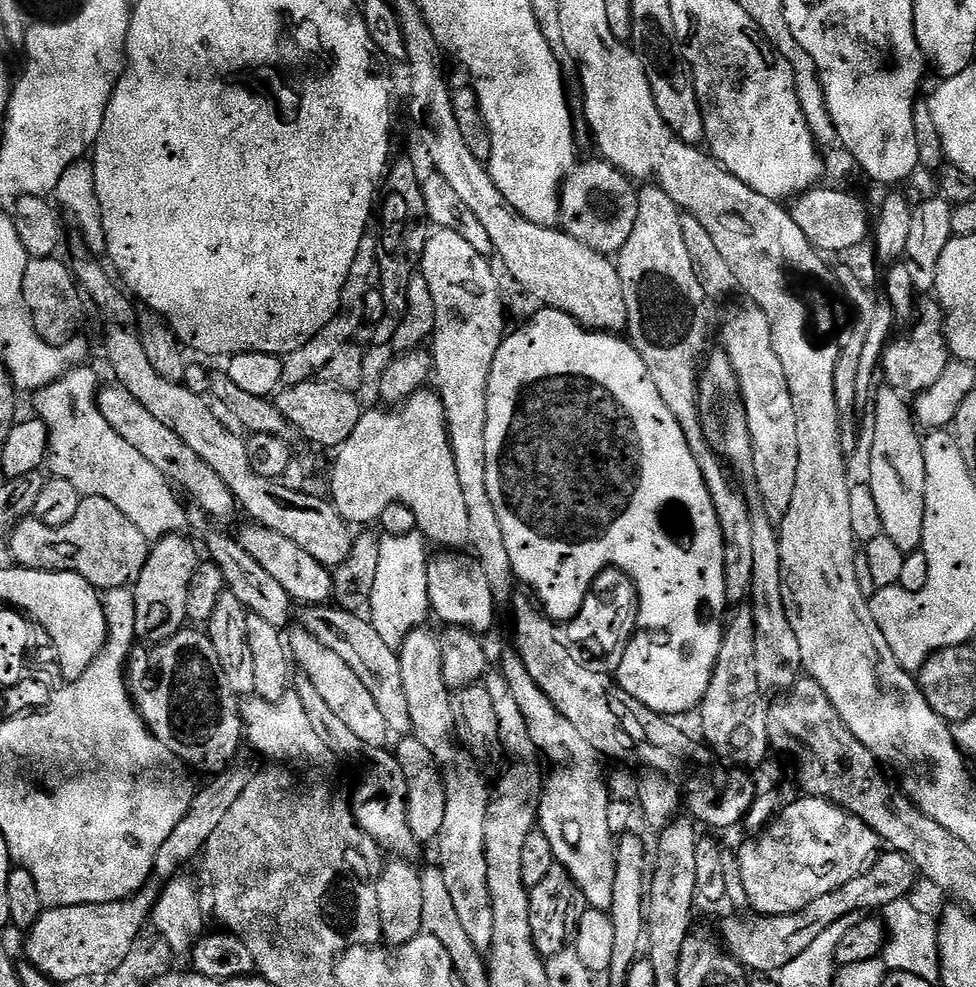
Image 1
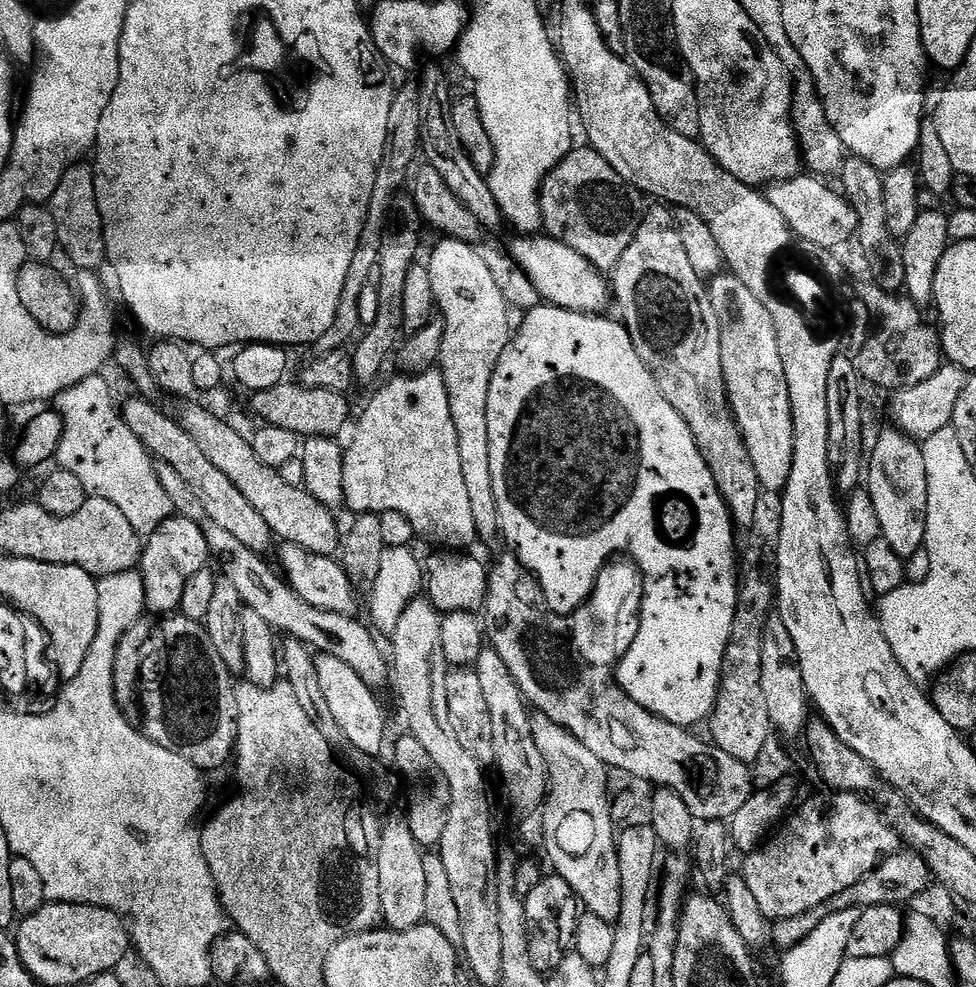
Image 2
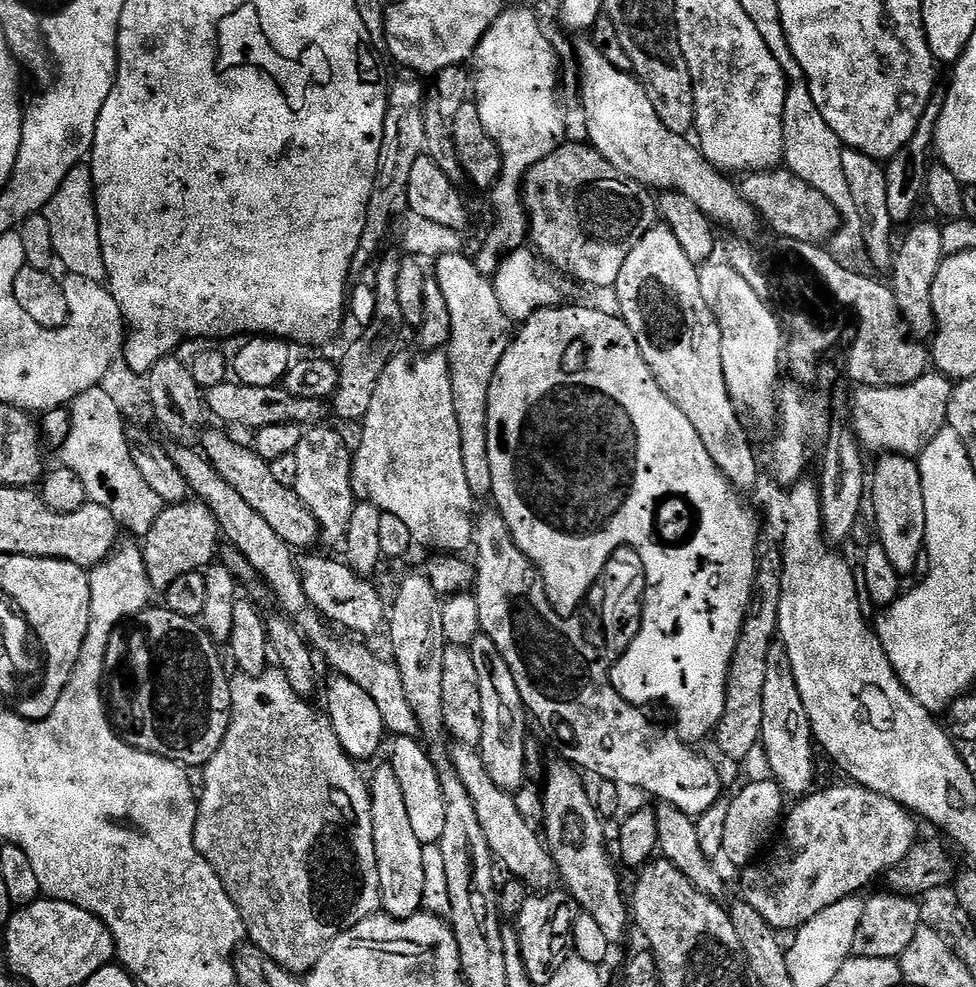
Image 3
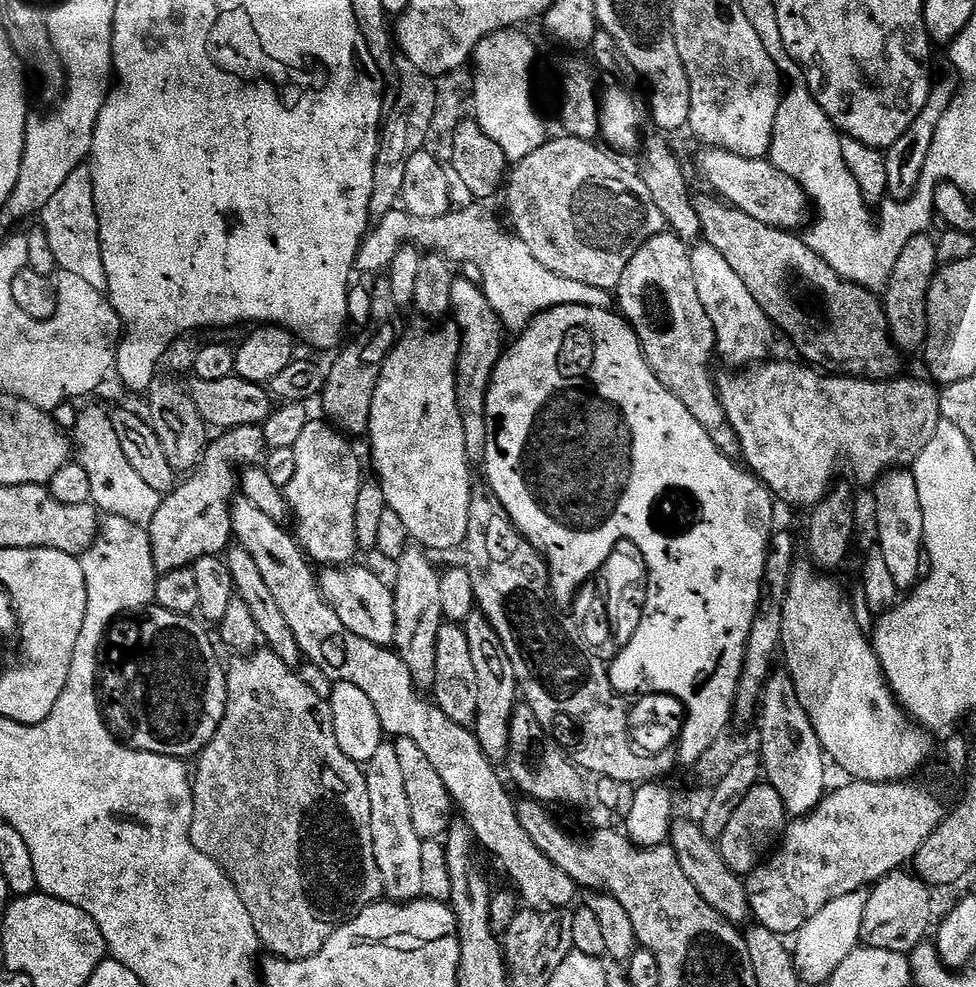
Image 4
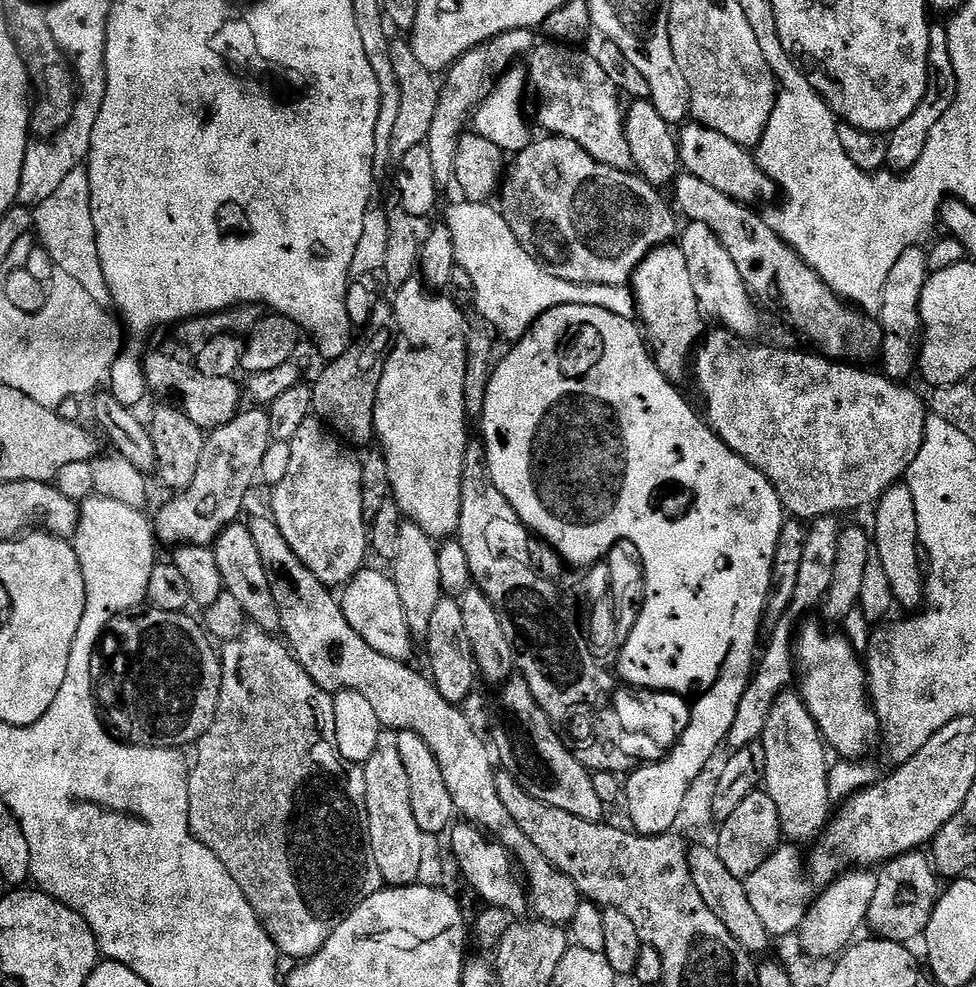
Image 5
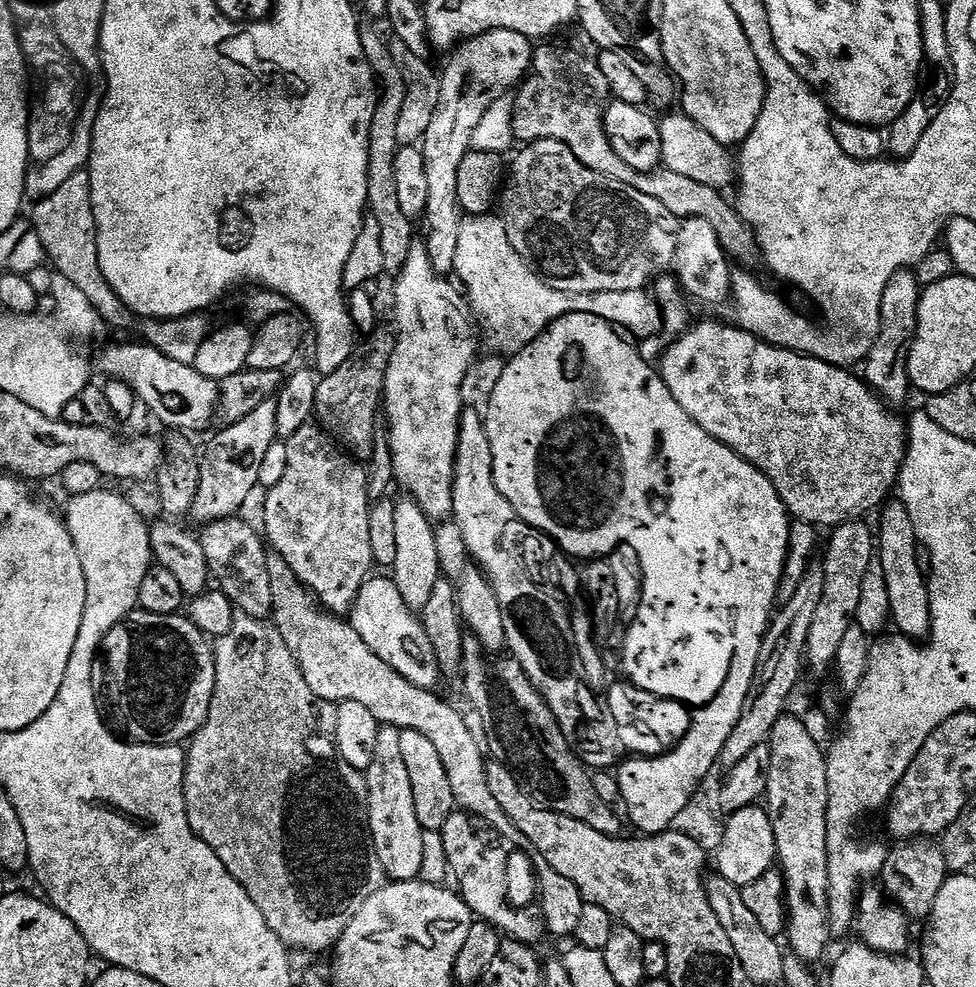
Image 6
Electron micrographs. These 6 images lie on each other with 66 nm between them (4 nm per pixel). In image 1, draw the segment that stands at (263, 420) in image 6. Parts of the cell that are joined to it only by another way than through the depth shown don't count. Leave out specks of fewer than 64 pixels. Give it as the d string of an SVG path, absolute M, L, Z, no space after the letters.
M181 533L159 537L149 549L146 566L132 588L137 637L149 636L152 642L169 640L189 623L186 598L190 595L190 578L194 578L194 570L202 560L186 537Z

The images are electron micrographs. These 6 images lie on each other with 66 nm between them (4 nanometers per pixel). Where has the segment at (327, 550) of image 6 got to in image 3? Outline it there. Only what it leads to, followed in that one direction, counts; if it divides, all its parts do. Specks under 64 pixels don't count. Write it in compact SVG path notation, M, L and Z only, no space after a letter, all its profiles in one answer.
M309 427L302 442L298 442L295 450L298 458L298 482L295 490L310 514L314 514L323 543L339 545L347 534L352 508L358 503L358 497L352 491L354 452L334 429L324 427Z

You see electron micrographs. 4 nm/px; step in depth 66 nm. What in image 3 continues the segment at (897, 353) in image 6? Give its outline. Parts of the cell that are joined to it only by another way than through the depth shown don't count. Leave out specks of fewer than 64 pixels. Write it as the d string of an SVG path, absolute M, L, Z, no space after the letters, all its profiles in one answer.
M939 223L915 224L911 225L913 228L905 234L904 241L901 244L899 241L898 247L895 249L890 273L890 287L905 329L913 337L928 338L936 331L936 319L932 305L934 278L938 278L938 270L946 254L942 250L942 234Z

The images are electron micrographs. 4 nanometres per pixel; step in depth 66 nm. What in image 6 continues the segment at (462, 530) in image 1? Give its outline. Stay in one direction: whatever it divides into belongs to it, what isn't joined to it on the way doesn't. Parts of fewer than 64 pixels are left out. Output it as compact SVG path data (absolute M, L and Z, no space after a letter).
M414 242L410 246L410 252L406 254L406 264L402 270L394 277L396 284L396 328L400 333L394 336L392 345L392 357L388 360L388 369L384 379L384 395L382 397L382 415L388 420L389 444L393 454L393 474L395 483L404 487L407 495L416 505L419 506L428 519L433 522L447 521L452 514L452 503L454 502L454 462L456 461L456 451L458 450L458 426L460 425L460 414L462 411L462 401L460 388L469 375L468 367L472 364L472 355L476 352L476 340L472 337L472 324L474 325L474 313L461 289L455 283L451 284L451 279L445 278L441 273L430 266L430 254L426 254L426 246L423 242Z

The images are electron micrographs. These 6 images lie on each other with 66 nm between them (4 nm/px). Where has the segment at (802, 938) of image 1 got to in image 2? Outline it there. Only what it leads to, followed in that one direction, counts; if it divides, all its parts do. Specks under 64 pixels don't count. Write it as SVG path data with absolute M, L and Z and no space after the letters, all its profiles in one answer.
M901 850L888 856L874 871L866 874L866 878L862 878L862 882L854 882L854 886L842 890L842 894L834 894L834 898L830 898L822 906L818 906L806 914L798 914L798 918L775 921L770 928L770 940L773 940L780 950L793 948L798 946L798 942L802 942L802 938L806 938L806 934L813 933L820 922L830 918L830 914L834 914L838 910L850 910L851 908L863 910L874 906L890 905L901 907L927 889L931 882L932 875L925 860L917 852Z

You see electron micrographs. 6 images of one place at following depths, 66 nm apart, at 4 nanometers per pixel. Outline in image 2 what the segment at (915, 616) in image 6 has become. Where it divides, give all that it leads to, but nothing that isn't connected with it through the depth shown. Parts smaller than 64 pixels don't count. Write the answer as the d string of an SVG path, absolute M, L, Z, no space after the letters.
M891 431L882 433L872 448L872 461L869 459L866 464L866 491L878 514L882 539L890 542L890 550L906 562L916 550L924 547L928 505L926 458L923 447L917 441Z

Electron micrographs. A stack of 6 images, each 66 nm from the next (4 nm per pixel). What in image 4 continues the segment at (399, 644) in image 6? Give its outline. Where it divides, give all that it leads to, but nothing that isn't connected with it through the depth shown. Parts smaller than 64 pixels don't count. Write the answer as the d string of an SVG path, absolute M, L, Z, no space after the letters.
M324 566L319 569L320 592L325 602L342 618L342 626L366 642L388 646L396 639L394 618L394 592L376 572L357 566Z

